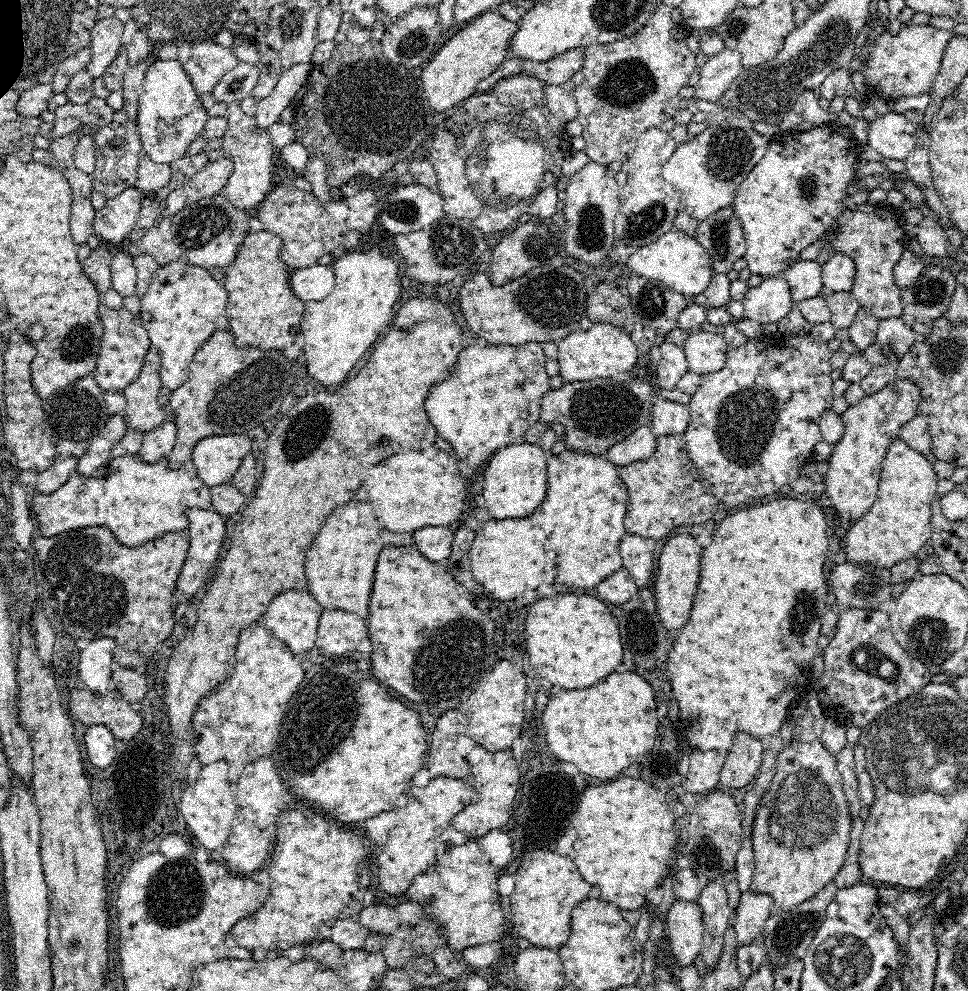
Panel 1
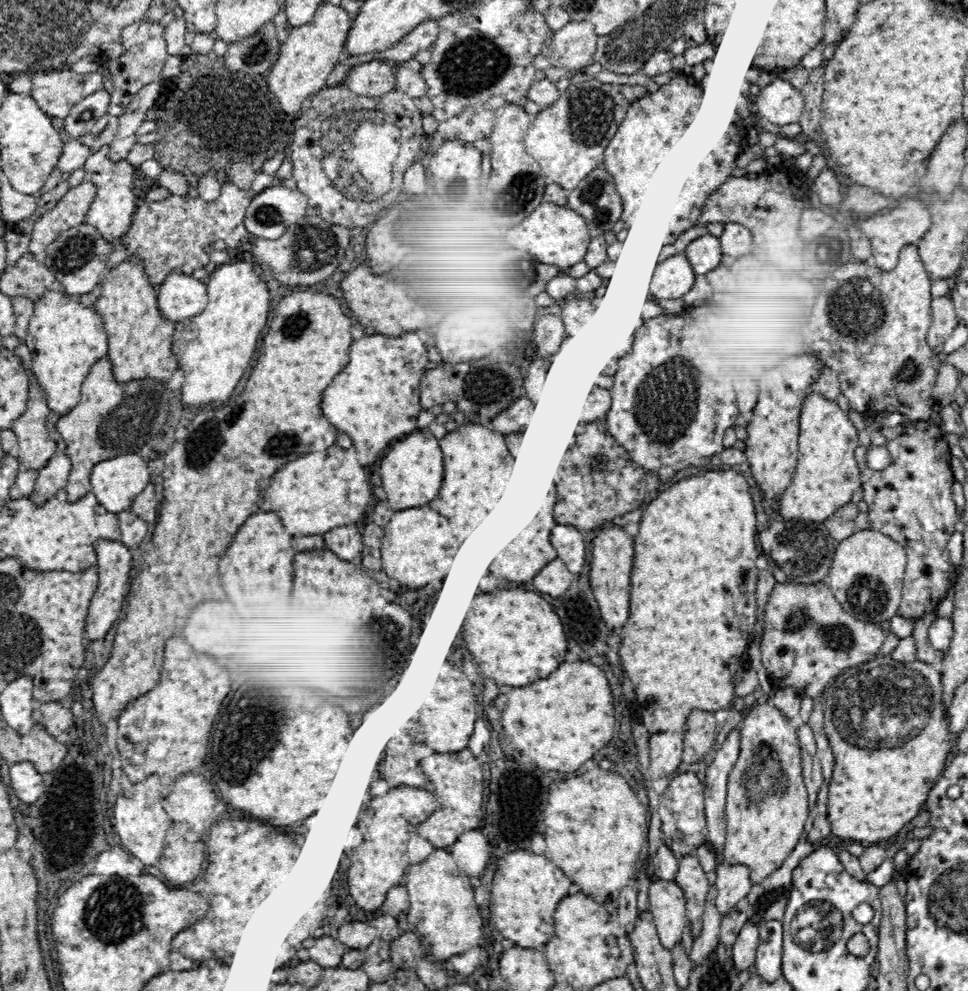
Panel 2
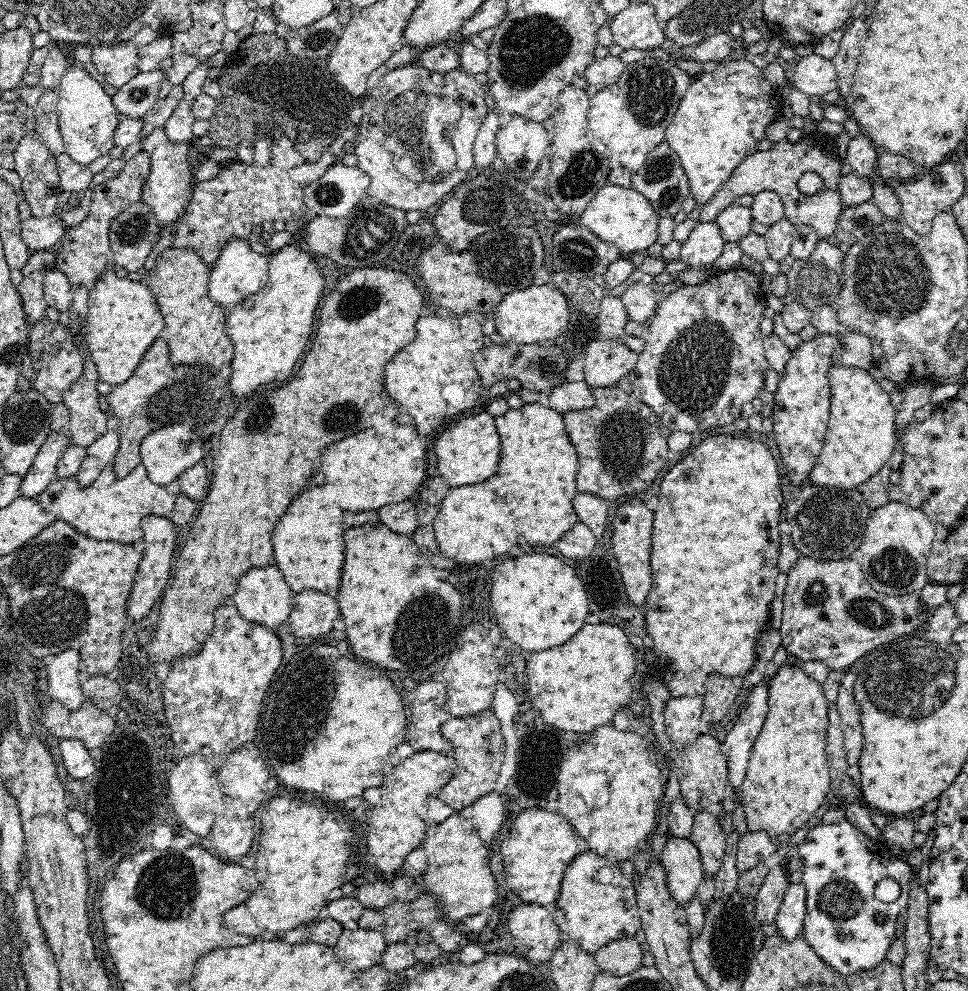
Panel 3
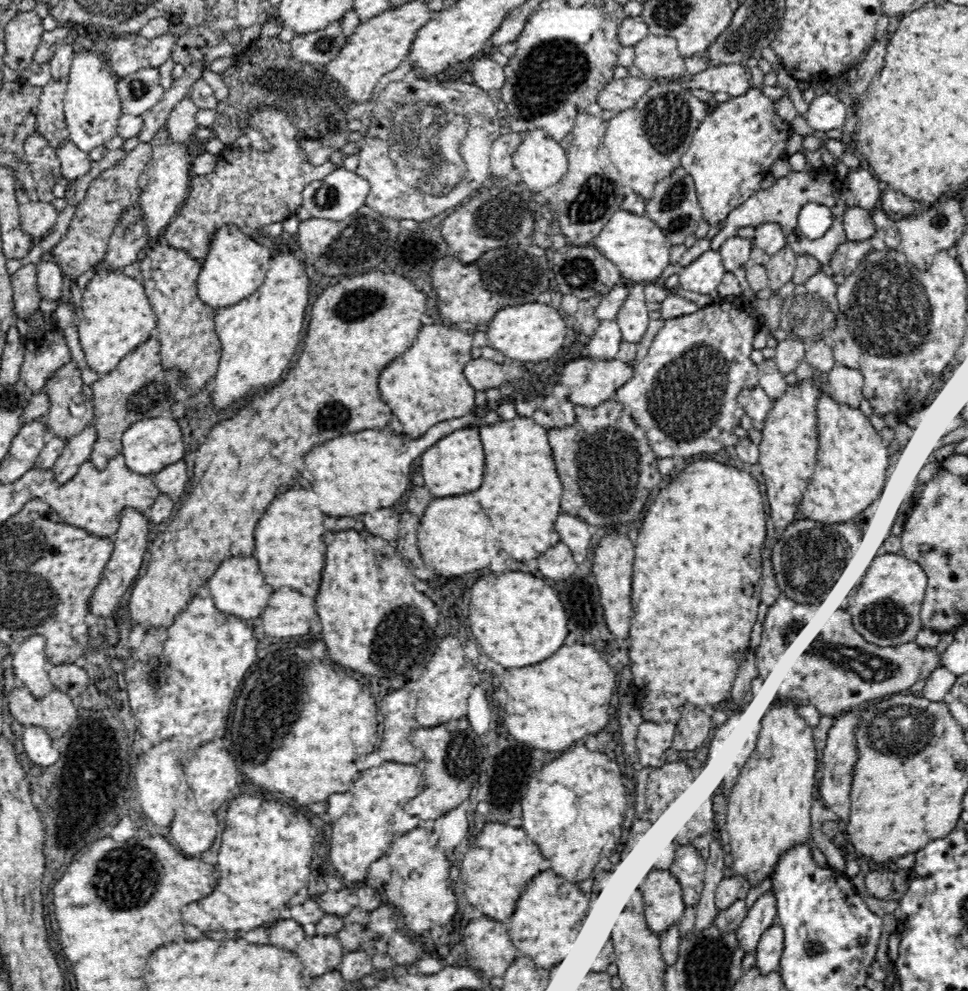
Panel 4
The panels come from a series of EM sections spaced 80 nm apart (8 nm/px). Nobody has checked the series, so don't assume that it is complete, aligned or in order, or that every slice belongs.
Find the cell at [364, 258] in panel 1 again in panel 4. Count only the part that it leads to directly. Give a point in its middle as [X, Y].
[259, 336]

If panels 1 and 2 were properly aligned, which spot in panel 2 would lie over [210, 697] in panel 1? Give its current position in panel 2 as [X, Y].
[137, 718]

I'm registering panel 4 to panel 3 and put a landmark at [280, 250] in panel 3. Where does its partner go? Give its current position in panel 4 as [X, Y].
[278, 247]

